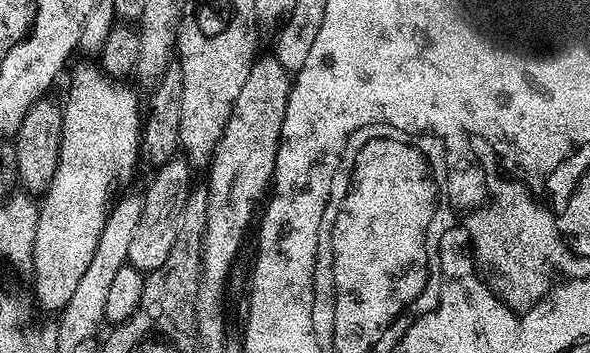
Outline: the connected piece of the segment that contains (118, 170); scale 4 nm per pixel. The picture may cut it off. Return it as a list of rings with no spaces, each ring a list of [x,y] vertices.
[[[100,68],[81,69],[73,79],[69,99],[61,110],[61,146],[59,167],[55,167],[55,179],[43,194],[37,211],[35,247],[33,248],[32,296],[45,309],[59,311],[71,299],[79,279],[83,279],[87,266],[99,247],[99,235],[103,235],[105,221],[109,218],[111,200],[109,192],[117,180],[129,181],[133,177],[135,157],[139,155],[139,142],[143,126],[141,113],[137,111],[137,97],[128,89],[128,84],[118,83],[105,76]]]

